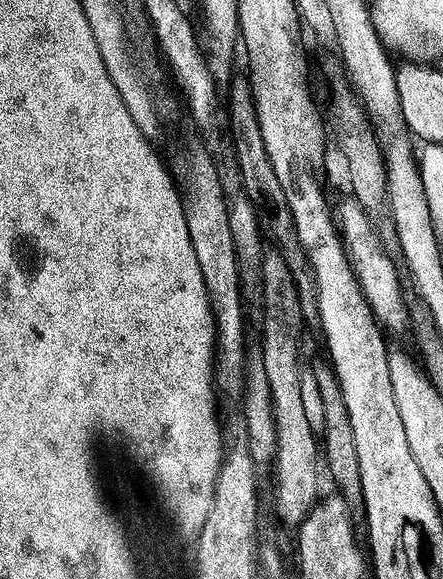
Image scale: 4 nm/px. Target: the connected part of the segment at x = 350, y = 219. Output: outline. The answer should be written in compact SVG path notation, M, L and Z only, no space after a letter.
M347 198L340 205L338 203L335 205L334 216L344 240L344 248L351 258L352 268L355 270L356 277L363 288L363 293L366 294L367 301L370 302L376 319L387 331L404 331L408 326L408 308L400 282L400 274L393 260L384 250L385 243L380 239L379 231L372 223L368 212L356 199Z

